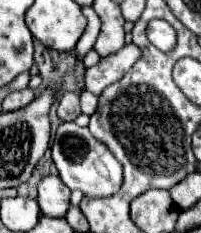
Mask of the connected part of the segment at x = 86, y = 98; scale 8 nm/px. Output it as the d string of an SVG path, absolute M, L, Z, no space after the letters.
M83 90L79 94L79 98L81 98L81 110L83 110L83 114L91 116L95 112L95 108L97 108L97 96L93 96L89 90Z

